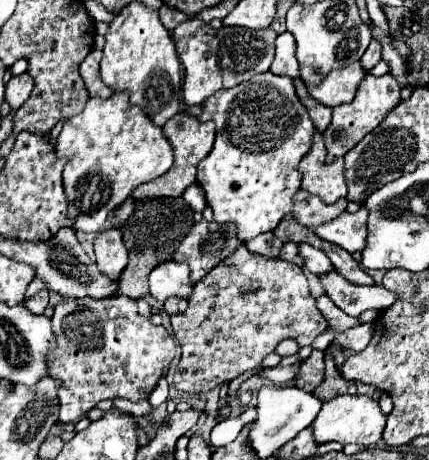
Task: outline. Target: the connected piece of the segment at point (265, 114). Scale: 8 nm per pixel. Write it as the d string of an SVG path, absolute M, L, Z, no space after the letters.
M272 72L256 74L254 78L208 98L198 120L214 120L218 130L212 152L198 164L198 184L206 192L206 202L214 210L214 220L234 222L242 242L262 232L272 232L280 220L292 212L296 190L300 190L300 172L296 166L312 146L312 136L316 134L316 126L308 112L304 112L304 104L296 94L294 80Z

